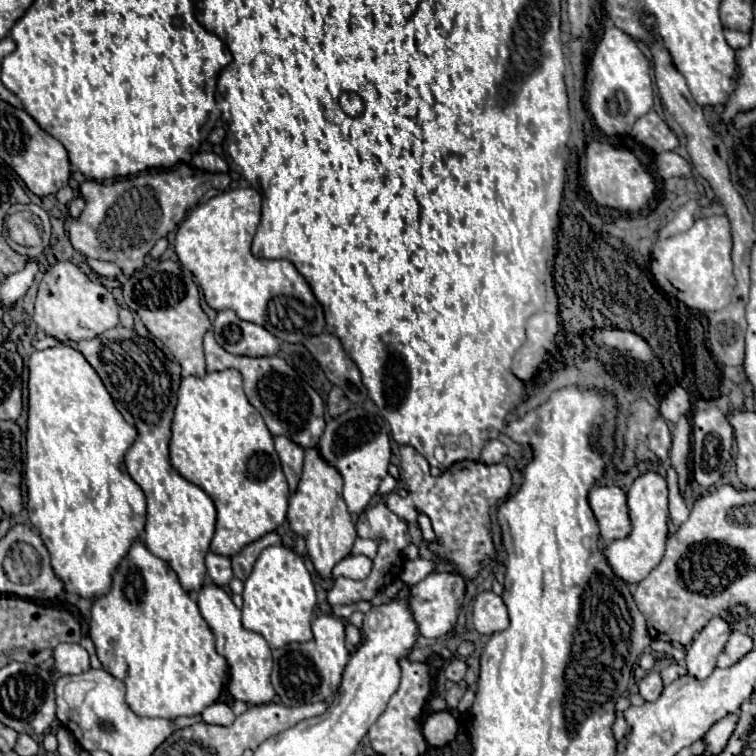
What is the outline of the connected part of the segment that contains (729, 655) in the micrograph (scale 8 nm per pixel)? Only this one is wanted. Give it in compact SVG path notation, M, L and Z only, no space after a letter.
M734 630L724 646L724 650L718 656L718 666L720 668L728 668L732 664L736 664L736 660L740 660L740 656L748 654L754 648L752 638L746 634L740 634L738 630Z

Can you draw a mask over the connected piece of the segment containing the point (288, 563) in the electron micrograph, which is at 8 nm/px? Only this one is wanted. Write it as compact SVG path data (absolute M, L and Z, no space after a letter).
M268 546L258 556L252 574L244 581L242 624L246 630L264 636L270 648L282 648L290 642L312 640L312 614L316 590L302 558L286 546Z

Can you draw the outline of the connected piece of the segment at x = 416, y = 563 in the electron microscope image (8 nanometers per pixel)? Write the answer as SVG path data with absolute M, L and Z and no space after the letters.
M422 558L412 560L412 562L408 562L408 564L404 566L404 570L402 570L402 574L400 574L400 580L402 580L406 586L414 586L414 584L418 584L420 580L424 580L434 568L436 568L436 564L430 562L430 560L422 560Z

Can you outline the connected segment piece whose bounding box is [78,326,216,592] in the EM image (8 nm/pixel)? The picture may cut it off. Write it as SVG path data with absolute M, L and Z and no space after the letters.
M122 326L104 332L104 336L96 340L78 342L78 350L102 378L118 412L138 430L138 438L126 454L126 468L148 500L144 544L154 556L172 566L186 592L198 592L206 582L204 556L214 534L216 508L202 488L188 482L172 468L168 458L170 422L182 380L180 364L168 360L154 342Z

